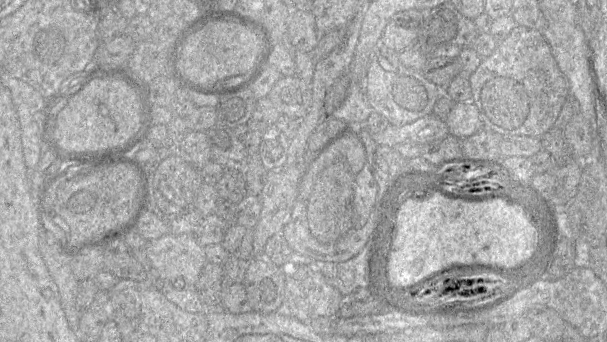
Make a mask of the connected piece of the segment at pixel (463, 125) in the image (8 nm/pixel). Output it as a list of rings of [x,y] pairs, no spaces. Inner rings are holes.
[[[458,102],[447,116],[449,134],[458,139],[466,139],[483,129],[479,111],[471,102]]]

